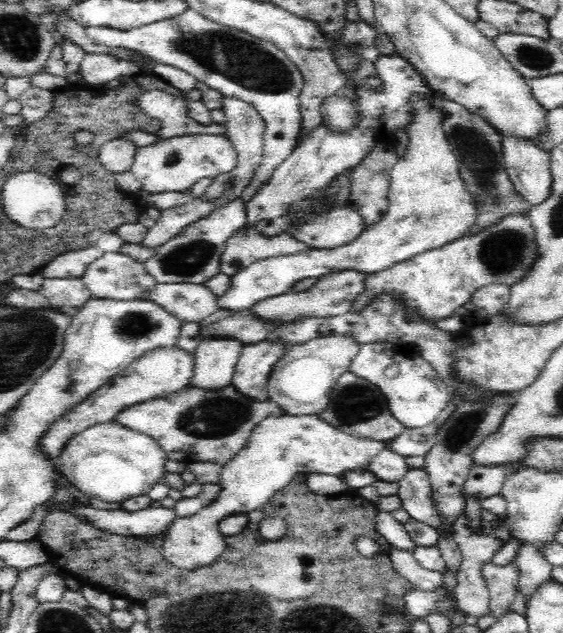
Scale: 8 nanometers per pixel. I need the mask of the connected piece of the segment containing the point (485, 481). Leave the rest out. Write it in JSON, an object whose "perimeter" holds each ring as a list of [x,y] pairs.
{"perimeter":[[[474,464],[467,481],[467,494],[482,499],[500,494],[504,476],[514,470],[515,466],[509,464],[508,467],[476,467]]]}

